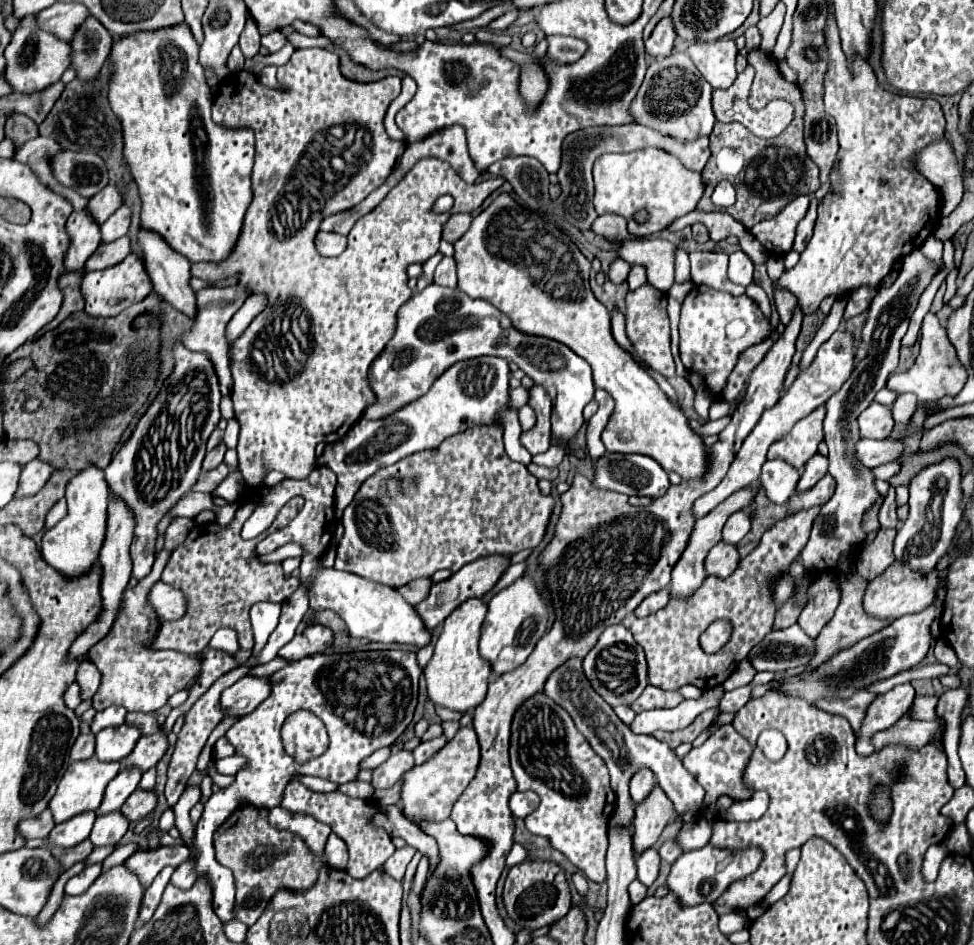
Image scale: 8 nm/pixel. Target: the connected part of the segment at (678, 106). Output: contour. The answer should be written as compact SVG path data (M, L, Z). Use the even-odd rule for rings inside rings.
M673 53L665 59L655 59L647 69L645 81L635 95L629 113L637 123L673 137L679 143L707 137L715 123L711 111L711 85L691 63L687 53Z

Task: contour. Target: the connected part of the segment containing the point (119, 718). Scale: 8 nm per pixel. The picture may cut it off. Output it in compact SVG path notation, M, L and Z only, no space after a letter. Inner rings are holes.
M107 707L103 711L99 711L91 723L91 731L93 733L99 733L101 729L105 727L115 727L115 725L123 725L125 723L125 715L127 715L127 709L123 707Z

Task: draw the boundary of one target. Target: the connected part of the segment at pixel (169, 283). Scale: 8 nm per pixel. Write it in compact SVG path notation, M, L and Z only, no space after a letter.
M139 229L137 233L137 241L143 253L143 261L145 261L145 269L149 279L153 281L153 287L157 289L157 293L161 293L175 309L183 311L187 317L191 317L191 311L195 311L195 291L189 287L189 259L179 255L177 251L173 251L167 241L163 241L163 237L155 231L147 231L147 229Z

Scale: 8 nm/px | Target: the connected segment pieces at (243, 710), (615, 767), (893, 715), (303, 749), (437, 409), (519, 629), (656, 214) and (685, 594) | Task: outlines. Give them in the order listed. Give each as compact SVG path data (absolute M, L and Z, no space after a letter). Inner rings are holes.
M247 675L223 691L223 711L243 717L271 695L271 677Z
M569 659L567 663L563 663L563 667L557 667L557 671L553 671L553 675L545 683L545 695L549 699L553 699L557 705L561 705L571 715L571 719L575 721L577 731L589 741L589 745L595 749L595 753L601 755L603 761L609 767L611 787L613 787L613 791L617 795L617 805L615 805L615 813L612 814L610 819L609 828L617 825L632 824L635 805L631 801L629 779L631 779L631 773L635 773L643 765L651 767L657 783L667 793L667 797L673 801L675 811L679 815L685 815L685 813L691 813L691 811L699 811L699 807L703 803L703 797L705 797L703 787L683 767L681 759L673 753L673 749L669 749L667 743L657 741L653 735L637 735L637 733L633 733L615 715L615 711L589 685L589 681L587 681L587 677L585 677L585 673L581 669L581 659Z
M905 683L905 685L895 685L893 691L879 695L869 711L867 711L867 727L871 731L879 731L879 729L887 729L895 723L895 719L899 719L899 715L903 715L903 711L907 711L913 705L915 699L915 689L913 685Z
M301 709L291 713L281 727L281 739L287 755L297 762L321 756L328 748L329 737L327 733L319 733L319 729L325 729L325 725L311 711Z
M475 357L475 359L467 359L461 363L455 363L453 367L449 367L439 381L433 383L433 387L417 401L409 403L407 407L399 409L395 415L389 415L387 419L379 419L379 421L367 421L367 419L358 419L347 434L339 441L339 443L331 443L325 447L323 455L319 457L319 465L331 467L331 471L335 471L337 475L337 489L335 489L335 515L341 517L343 509L351 503L353 495L357 493L357 489L361 487L361 483L373 475L375 471L397 463L399 459L423 451L423 449L435 449L441 445L441 441L445 441L447 437L461 433L473 425L485 425L485 423L493 423L497 421L497 417L501 417L501 423L505 425L505 449L507 455L513 461L519 461L527 466L532 462L532 456L521 443L519 443L519 435L521 435L521 425L517 419L517 411L513 413L503 413L503 407L509 401L509 361L503 357Z
M523 575L519 577L515 583L511 583L509 587L505 587L503 591L499 591L487 605L487 615L481 627L481 637L479 637L479 655L491 665L491 671L499 677L505 675L507 671L513 671L515 667L519 667L529 653L533 651L535 643L539 641L539 637L545 633L547 629L547 603L545 599L539 595L535 583ZM505 645L513 645L517 651L515 661L499 661L497 655Z
M655 149L601 155L593 165L593 179L595 211L601 215L615 213L625 217L627 229L633 237L665 229L677 217L683 217L689 211L693 211L703 195L703 181L699 173L685 169L673 155ZM641 209L649 213L649 219L645 223L635 221L635 213Z
M745 487L745 489L737 491L735 495L727 497L723 503L719 504L719 507L715 507L715 511L711 511L711 513L705 515L703 519L697 519L697 523L695 523L695 527L693 527L693 531L691 531L689 543L687 543L683 555L679 557L679 561L675 563L675 567L673 567L673 571L671 571L671 589L669 589L669 591L671 591L671 599L689 599L689 597L695 593L695 589L701 587L701 583L705 581L703 561L705 561L709 549L721 541L722 529L725 521L727 521L727 517L729 517L731 513L743 509L743 507L749 507L749 505L753 503L755 493L757 493L757 487Z

